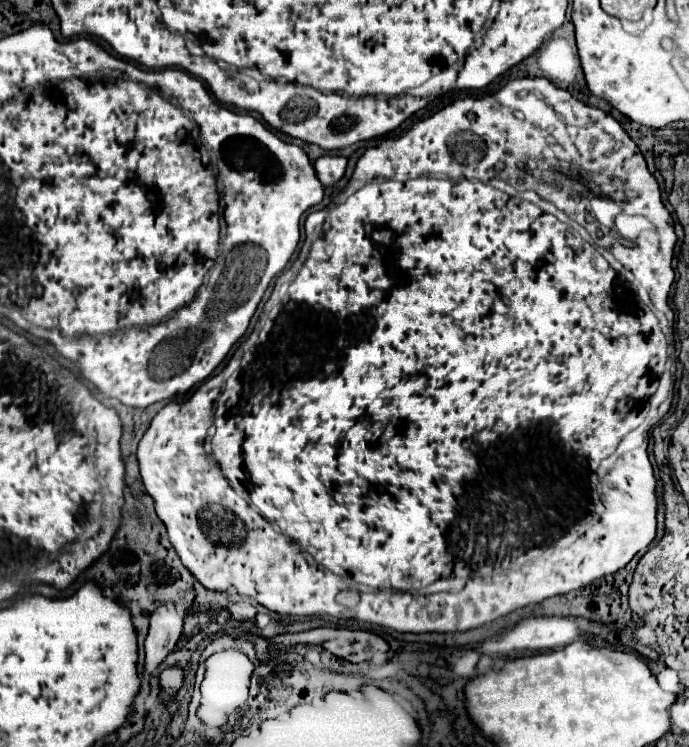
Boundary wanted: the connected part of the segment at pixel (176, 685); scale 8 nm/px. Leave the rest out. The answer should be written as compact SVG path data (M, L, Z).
M167 668L161 672L161 688L163 696L173 696L183 686L183 670L181 668Z

